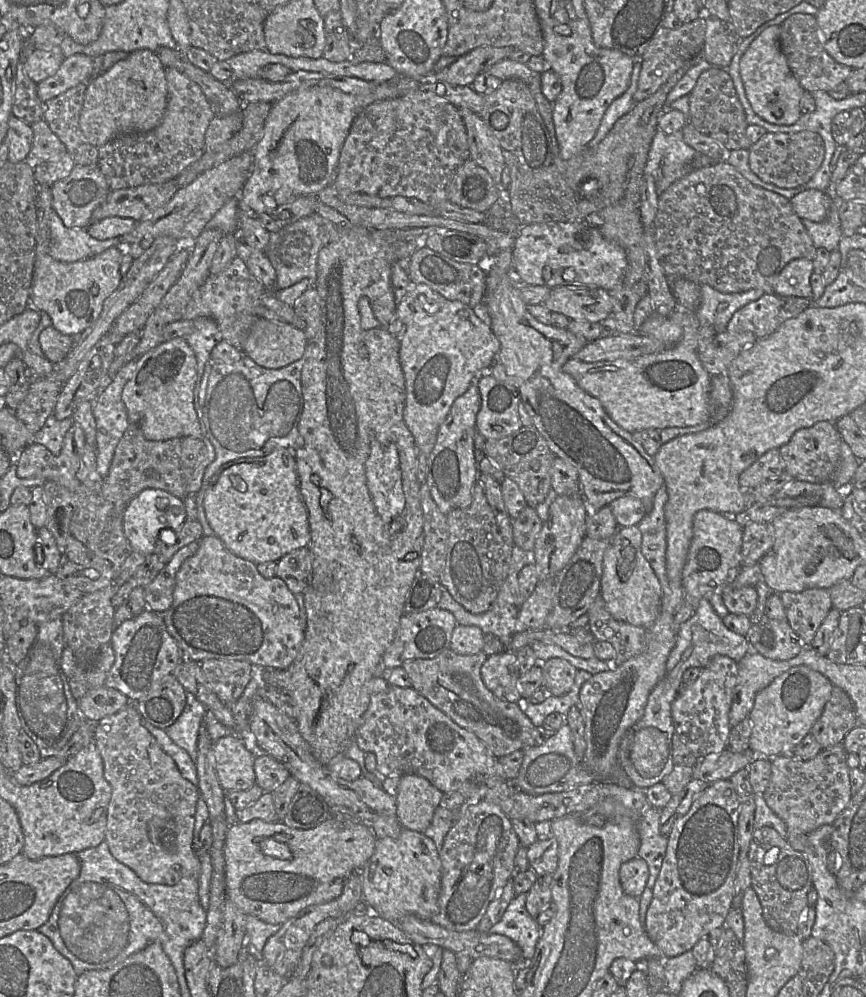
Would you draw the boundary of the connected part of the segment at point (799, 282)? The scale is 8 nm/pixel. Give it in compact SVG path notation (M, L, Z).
M806 258L794 259L782 269L773 286L773 293L782 297L801 297L811 301L810 277L813 262Z

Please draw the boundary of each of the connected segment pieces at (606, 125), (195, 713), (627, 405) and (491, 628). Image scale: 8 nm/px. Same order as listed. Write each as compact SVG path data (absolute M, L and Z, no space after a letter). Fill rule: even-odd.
M633 57L633 59L634 64L628 89L619 97L614 99L608 106L594 137L588 142L586 148L595 147L607 135L615 122L620 117L628 113L636 104L633 100L633 94L638 86L638 79L641 70L641 57Z
M186 692L186 705L181 715L165 729L171 740L186 750L195 764L198 756L199 729L204 723L206 711L194 694Z
M680 277L671 278L669 284L678 307L691 311L684 313L683 335L678 344L660 353L636 358L587 363L572 357L562 367L581 389L600 401L621 428L630 433L697 426L711 415L711 376L703 368L697 352L699 321L695 312L701 302L700 285Z
M514 545L508 574L499 589L496 599L491 607L484 613L473 614L467 611L451 596L445 587L442 589L441 598L436 607L450 611L454 615L457 624L478 626L482 629L484 634L495 635L504 644L506 649L514 634L526 631L526 626L518 618L519 608L515 605L515 599L518 591L518 575L521 569L529 562L531 562L531 552L526 552Z

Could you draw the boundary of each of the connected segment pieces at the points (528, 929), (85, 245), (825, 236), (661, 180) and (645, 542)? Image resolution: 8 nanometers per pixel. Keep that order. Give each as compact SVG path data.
M527 893L515 895L501 920L491 927L489 934L503 935L511 939L522 951L520 962L532 960L542 928L526 910Z
M53 209L50 214L50 246L49 254L54 259L70 263L90 259L116 247L122 251L120 273L127 274L134 259L129 254L129 245L121 245L121 238L115 237L107 240L93 238L86 229L68 228Z
M830 185L825 191L831 198L831 205L827 218L822 222L812 222L801 219L801 222L810 235L815 248L825 248L829 252L838 248L839 241L843 237L839 219L839 199L836 197L834 185Z
M657 129L647 154L644 174L653 176L659 195L676 180L713 163L718 162L700 154L684 141L682 129L672 134Z
M663 484L655 494L652 510L637 524L642 533L642 554L655 572L663 595L670 593L666 570L667 529L664 512L667 500L668 493Z

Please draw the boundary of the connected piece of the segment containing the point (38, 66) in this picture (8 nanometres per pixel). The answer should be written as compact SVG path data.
M60 46L34 49L28 56L24 68L28 77L38 84L56 74L64 60Z

